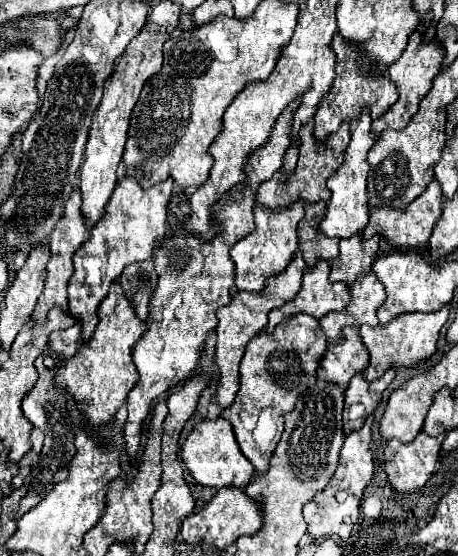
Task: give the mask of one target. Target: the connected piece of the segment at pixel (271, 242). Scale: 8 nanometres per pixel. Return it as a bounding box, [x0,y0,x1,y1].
[231,202,305,292]

